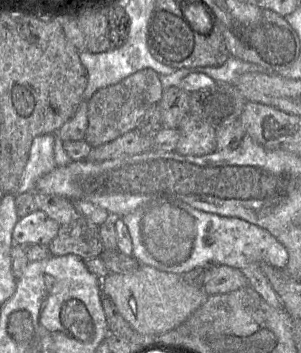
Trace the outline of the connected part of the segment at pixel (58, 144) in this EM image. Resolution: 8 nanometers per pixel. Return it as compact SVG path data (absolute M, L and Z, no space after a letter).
M54 133L34 138L17 194L34 191L36 181L41 176L49 173L57 166L66 166L72 162L63 147L63 142Z

